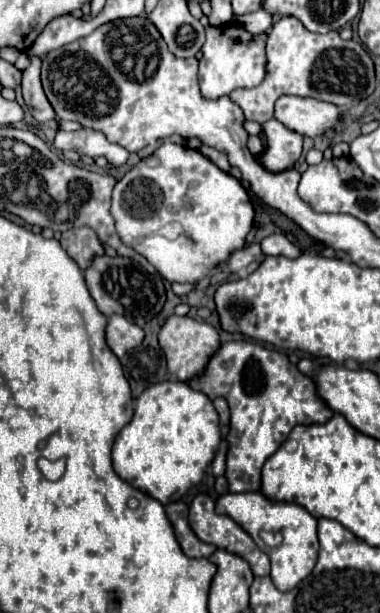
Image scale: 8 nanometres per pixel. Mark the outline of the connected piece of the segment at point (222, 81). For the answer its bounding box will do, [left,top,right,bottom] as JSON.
[200,25,266,99]

